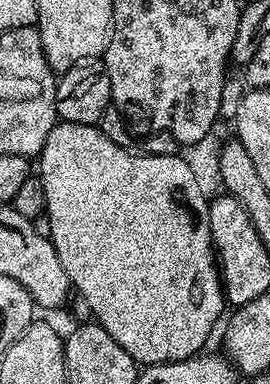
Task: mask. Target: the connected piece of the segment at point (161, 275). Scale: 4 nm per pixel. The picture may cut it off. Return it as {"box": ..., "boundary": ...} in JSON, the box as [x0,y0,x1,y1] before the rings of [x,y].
{"box":[39,121,227,367],"boundary":[[[58,121],[53,131],[47,136],[45,147],[39,155],[41,171],[39,177],[43,184],[43,192],[47,192],[45,215],[50,218],[49,241],[59,256],[59,264],[63,264],[63,272],[67,272],[70,287],[81,293],[83,301],[89,305],[89,310],[95,322],[104,328],[127,352],[135,362],[142,367],[158,366],[168,362],[187,360],[206,349],[205,341],[213,334],[213,329],[222,321],[227,310],[225,288],[221,285],[221,271],[213,249],[211,224],[209,223],[210,199],[205,198],[201,191],[201,182],[197,174],[177,154],[142,154],[124,150],[121,142],[112,142],[103,136],[103,132],[96,125],[84,126],[74,122]]]}

